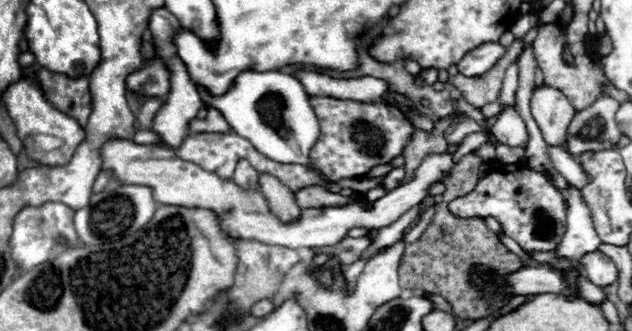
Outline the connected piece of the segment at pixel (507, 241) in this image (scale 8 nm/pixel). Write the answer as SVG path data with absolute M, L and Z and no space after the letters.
M498 233L498 237L500 237L500 241L502 241L502 243L512 251L512 253L516 253L516 255L526 263L526 265L532 265L532 267L536 267L536 265L538 265L536 261L532 261L532 259L526 255L526 251L524 251L516 241L512 241L512 239L510 239L510 237L506 237L504 233Z

